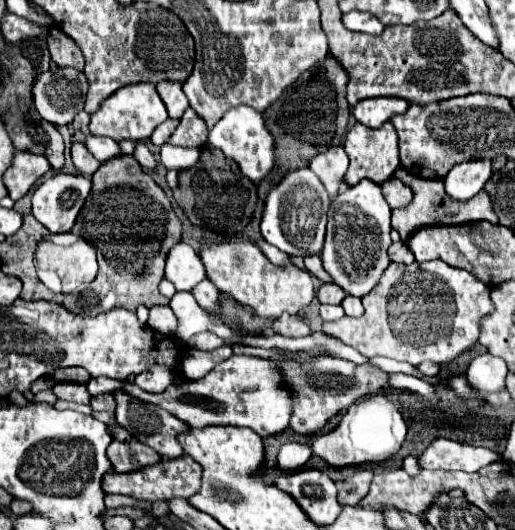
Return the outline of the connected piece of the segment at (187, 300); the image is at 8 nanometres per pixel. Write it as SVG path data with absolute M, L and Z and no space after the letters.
M177 292L171 298L169 306L177 314L177 320L179 320L177 336L183 342L187 342L191 336L195 336L199 332L213 332L213 334L221 336L223 340L229 340L233 336L229 326L225 326L223 322L213 322L205 314L205 310L195 302L193 294L189 294L189 292Z

